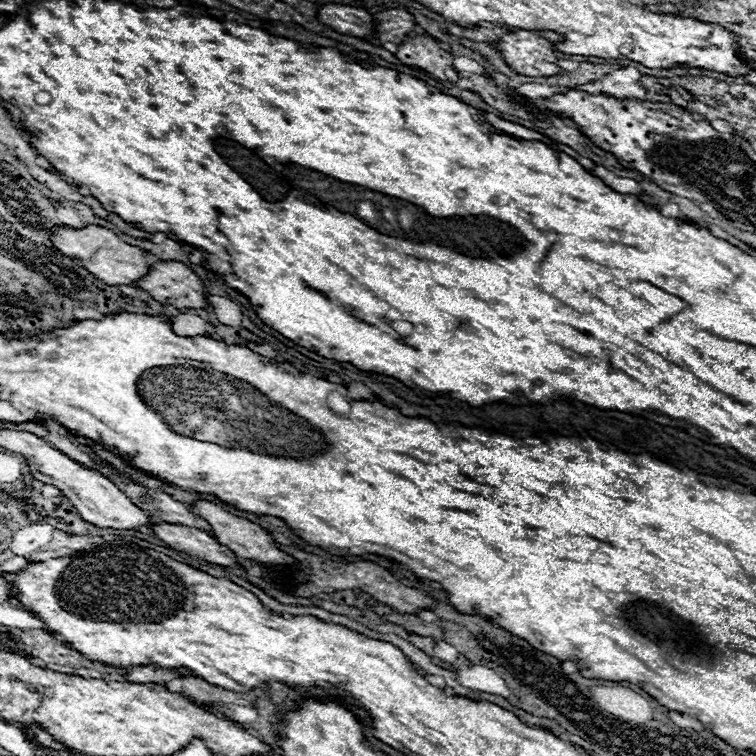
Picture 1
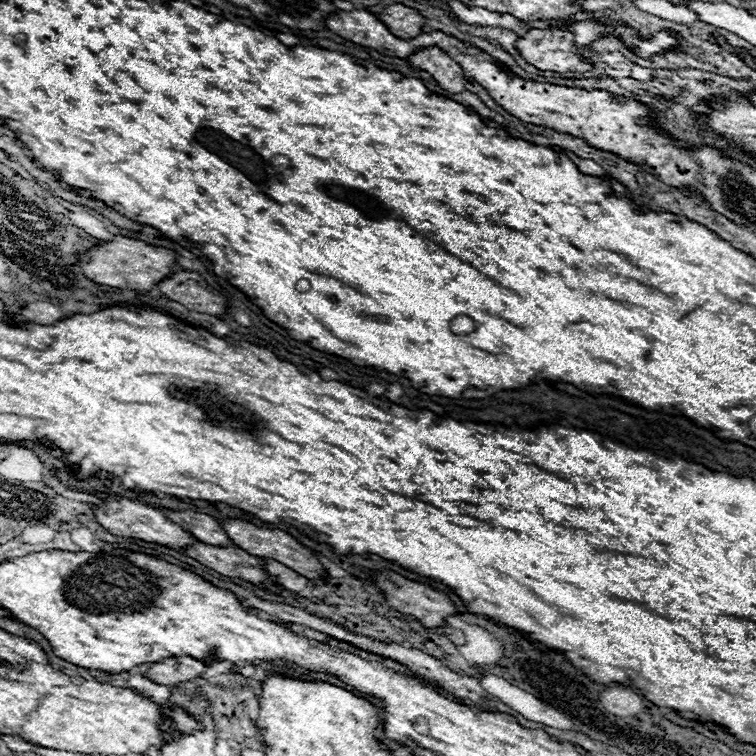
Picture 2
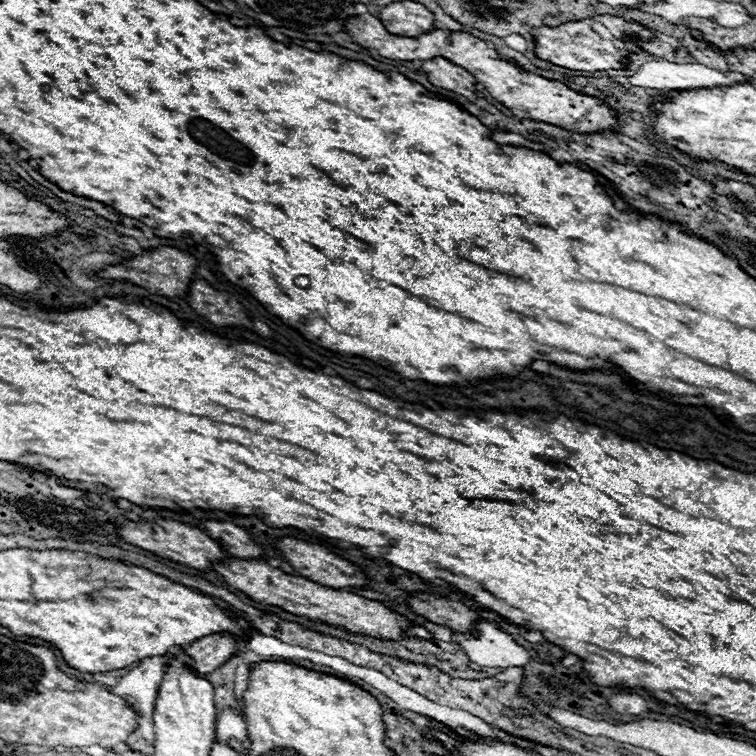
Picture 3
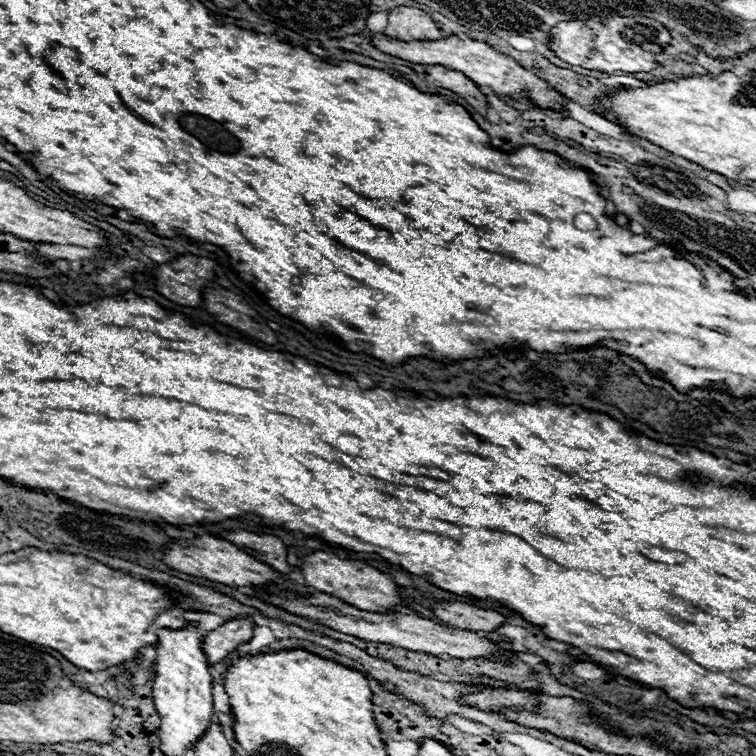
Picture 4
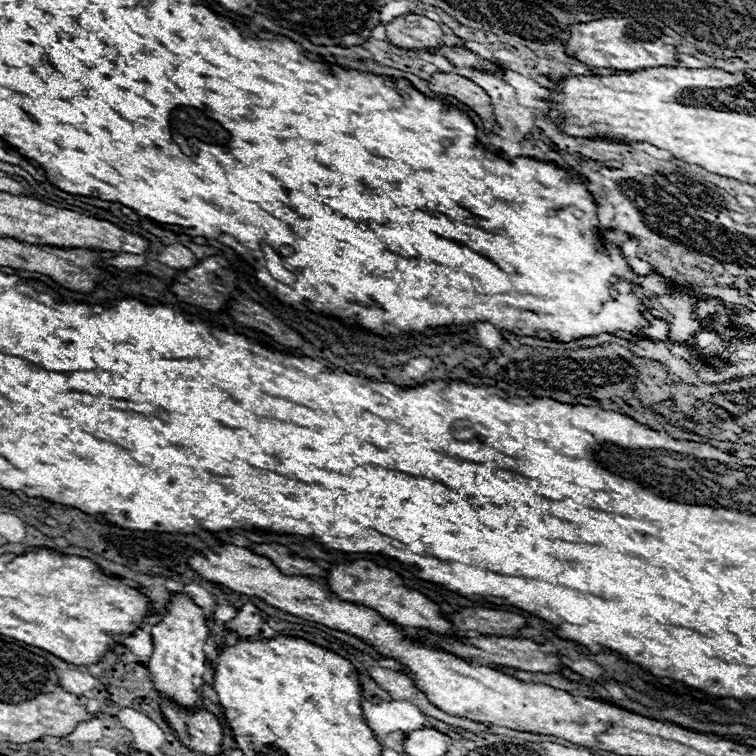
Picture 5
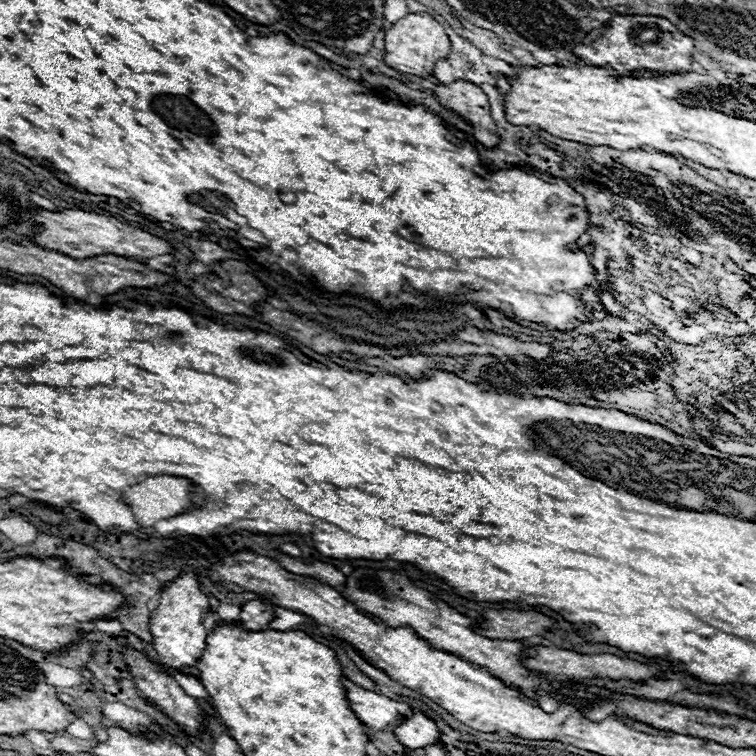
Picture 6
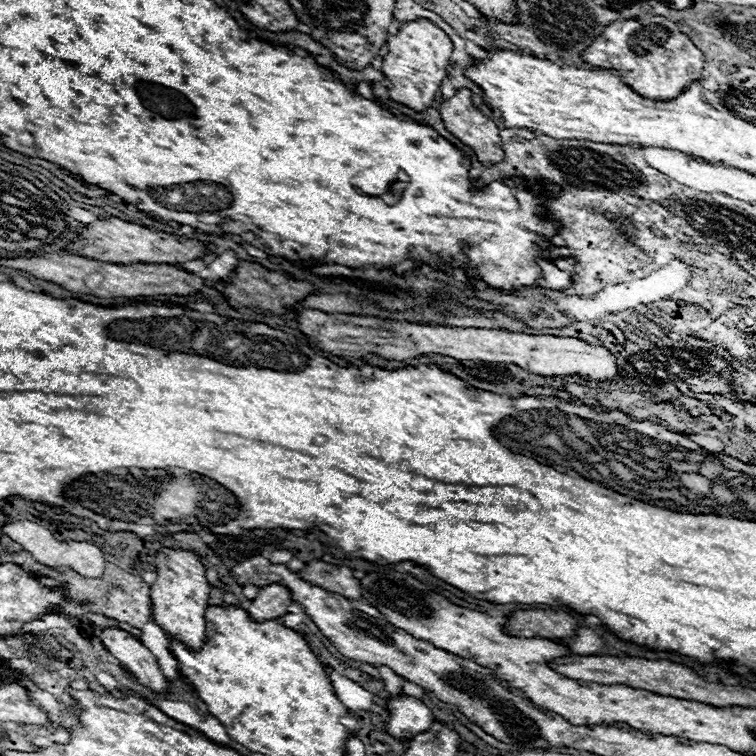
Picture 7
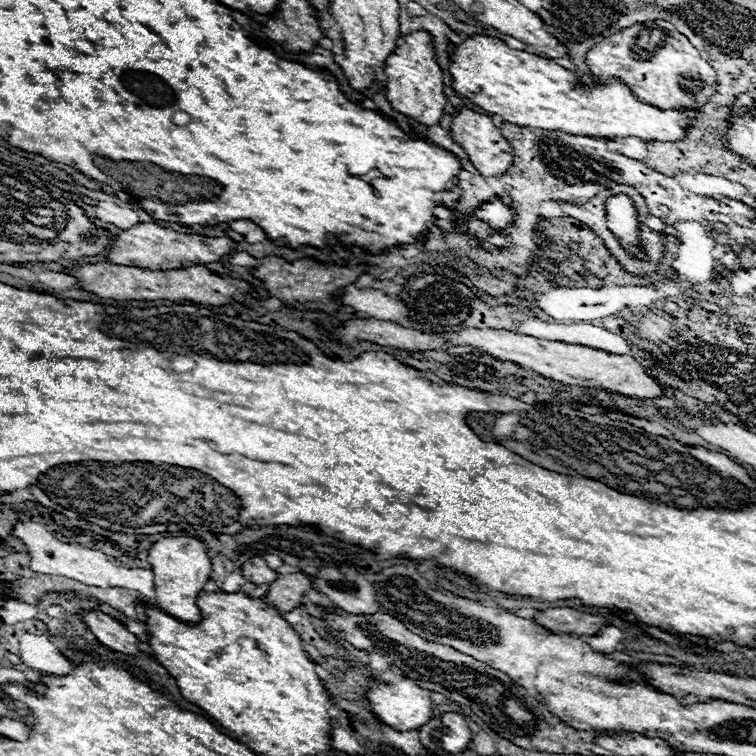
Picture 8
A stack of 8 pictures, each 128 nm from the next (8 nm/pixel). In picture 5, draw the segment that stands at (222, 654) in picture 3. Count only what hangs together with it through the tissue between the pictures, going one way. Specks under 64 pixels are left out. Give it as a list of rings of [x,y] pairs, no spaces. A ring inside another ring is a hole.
[[[248,602],[238,610],[236,618],[226,622],[224,626],[226,626],[226,630],[236,632],[240,638],[250,638],[260,632],[262,624],[264,624],[264,618],[260,616],[260,610]]]

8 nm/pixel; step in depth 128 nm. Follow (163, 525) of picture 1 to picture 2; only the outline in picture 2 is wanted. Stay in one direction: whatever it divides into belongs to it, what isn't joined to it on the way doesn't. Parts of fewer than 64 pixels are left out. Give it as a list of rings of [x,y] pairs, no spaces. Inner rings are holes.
[[[196,540],[194,544],[186,546],[184,554],[228,578],[240,578],[240,580],[246,580],[252,584],[262,584],[270,592],[282,592],[282,588],[276,586],[274,580],[266,576],[264,560],[260,560],[236,546],[222,548],[222,546],[210,546],[210,544]]]

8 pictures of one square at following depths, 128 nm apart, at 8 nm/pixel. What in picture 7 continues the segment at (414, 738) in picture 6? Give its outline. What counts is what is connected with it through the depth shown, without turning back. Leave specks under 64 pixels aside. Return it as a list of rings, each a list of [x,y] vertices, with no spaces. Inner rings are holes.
[[[392,696],[390,700],[390,720],[386,724],[394,738],[414,738],[420,732],[430,730],[434,716],[426,704],[412,696]]]

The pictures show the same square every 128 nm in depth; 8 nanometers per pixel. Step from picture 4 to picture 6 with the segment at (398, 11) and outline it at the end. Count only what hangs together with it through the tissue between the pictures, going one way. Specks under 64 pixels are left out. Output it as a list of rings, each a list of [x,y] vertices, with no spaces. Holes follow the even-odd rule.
[[[420,12],[420,14],[406,14],[402,20],[394,22],[388,30],[386,30],[386,36],[384,36],[384,42],[386,42],[386,56],[384,56],[384,62],[406,74],[406,76],[428,76],[432,72],[432,66],[436,64],[438,58],[446,58],[448,52],[450,52],[450,40],[448,36],[444,34],[444,28],[426,12]]]

